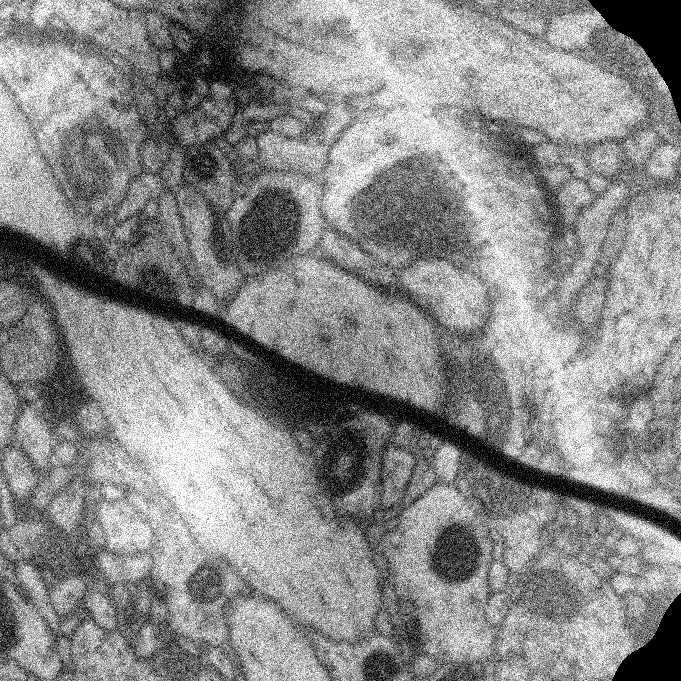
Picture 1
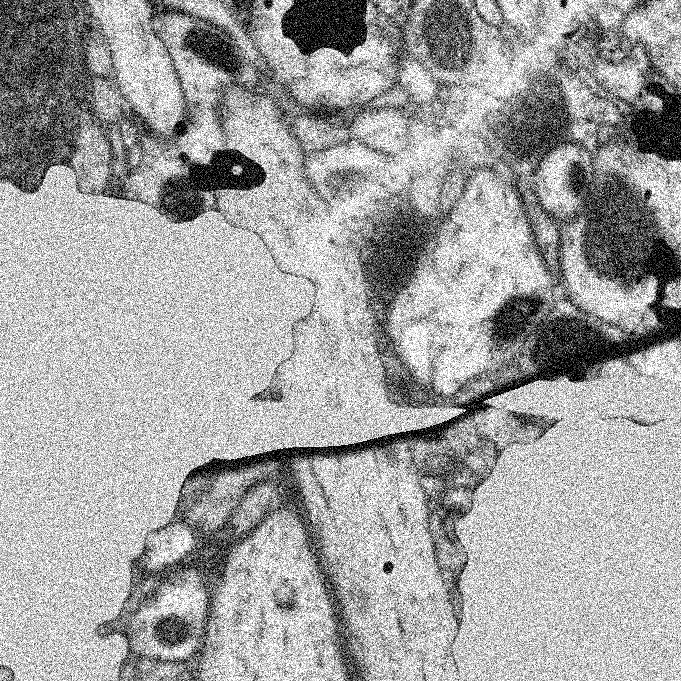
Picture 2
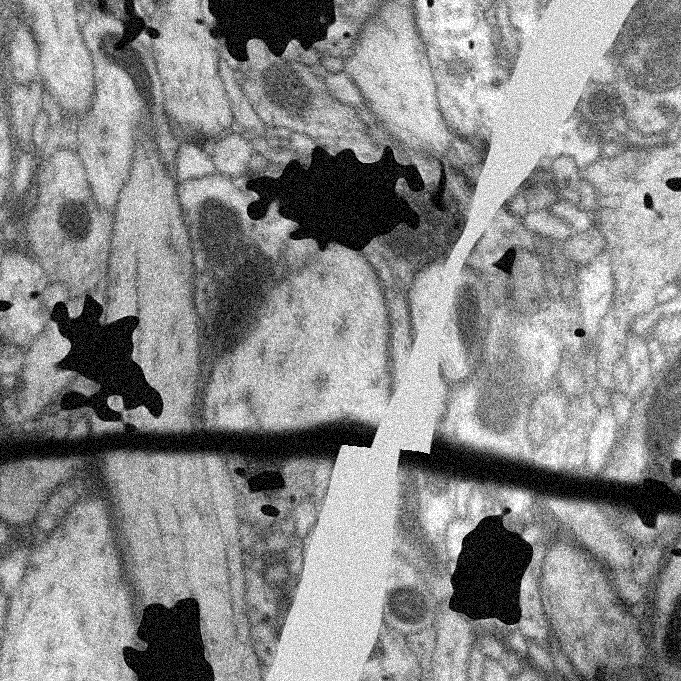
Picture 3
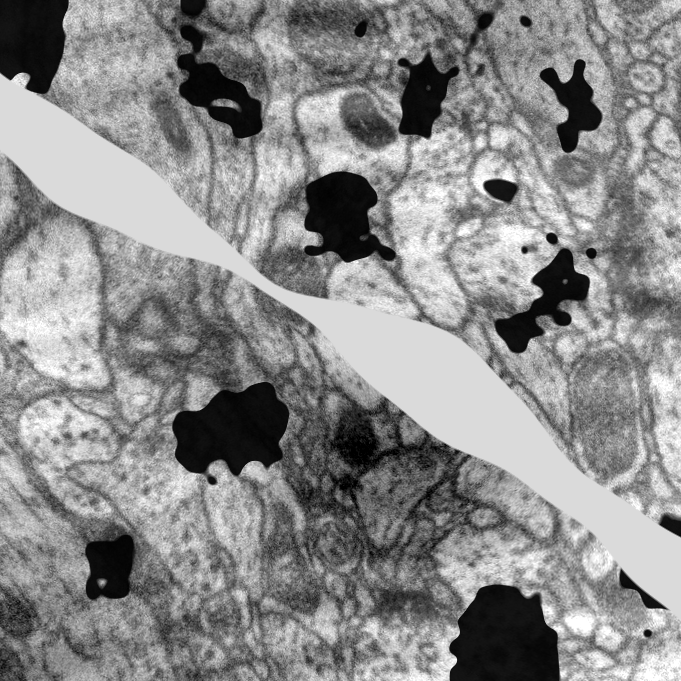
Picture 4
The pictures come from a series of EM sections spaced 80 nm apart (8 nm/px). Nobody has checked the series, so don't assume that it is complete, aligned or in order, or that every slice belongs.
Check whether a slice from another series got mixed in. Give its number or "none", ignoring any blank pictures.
4

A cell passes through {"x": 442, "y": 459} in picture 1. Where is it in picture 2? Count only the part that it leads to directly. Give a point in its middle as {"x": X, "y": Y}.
{"x": 417, "y": 79}

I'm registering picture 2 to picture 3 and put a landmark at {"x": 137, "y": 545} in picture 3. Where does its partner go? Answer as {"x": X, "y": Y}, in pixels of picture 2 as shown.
{"x": 332, "y": 525}

